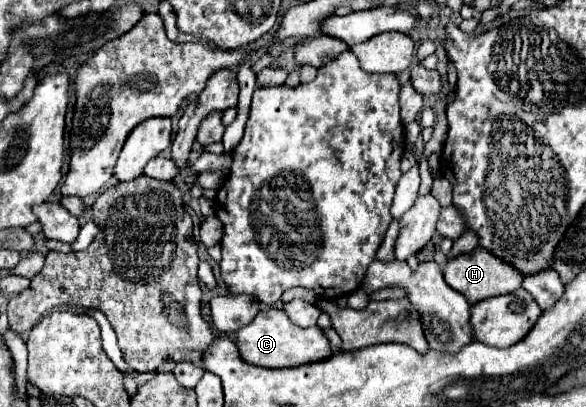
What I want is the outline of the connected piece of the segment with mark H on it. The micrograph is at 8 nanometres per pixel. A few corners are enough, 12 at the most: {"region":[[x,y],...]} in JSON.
{"region":[[480,246],[448,258],[444,280],[470,304],[510,294],[522,272]]}

